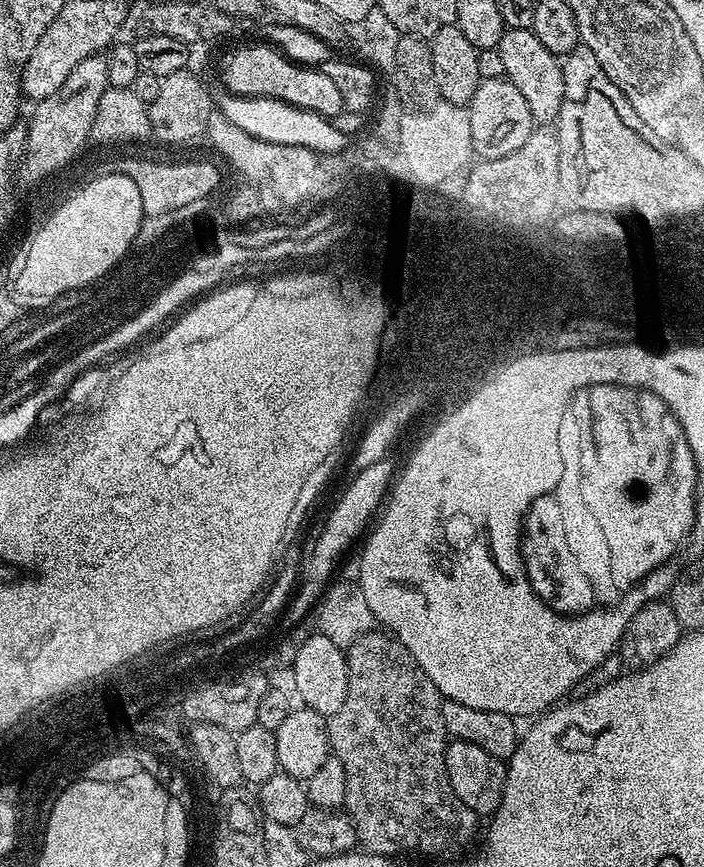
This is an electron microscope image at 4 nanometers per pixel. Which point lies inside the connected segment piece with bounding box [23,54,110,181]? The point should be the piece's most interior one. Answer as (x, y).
(60, 121)

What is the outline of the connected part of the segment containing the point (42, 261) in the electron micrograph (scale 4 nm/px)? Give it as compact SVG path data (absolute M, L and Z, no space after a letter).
M100 180L92 187L84 189L83 194L75 195L69 201L63 202L48 216L48 220L38 230L36 241L31 243L28 261L22 262L20 284L14 292L17 297L29 296L32 300L47 300L52 302L62 295L65 289L84 284L86 278L92 279L93 274L107 277L116 263L127 257L128 250L138 234L142 222L142 197L137 194L130 180Z

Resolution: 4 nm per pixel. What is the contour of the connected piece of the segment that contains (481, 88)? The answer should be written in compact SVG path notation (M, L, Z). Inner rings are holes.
M504 76L481 80L474 98L467 105L470 118L470 138L472 151L480 160L500 160L506 154L514 154L534 130L534 121L526 98L522 98L518 86Z

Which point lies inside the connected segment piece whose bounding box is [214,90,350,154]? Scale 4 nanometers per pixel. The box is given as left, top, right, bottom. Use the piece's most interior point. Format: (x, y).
(271, 120)

